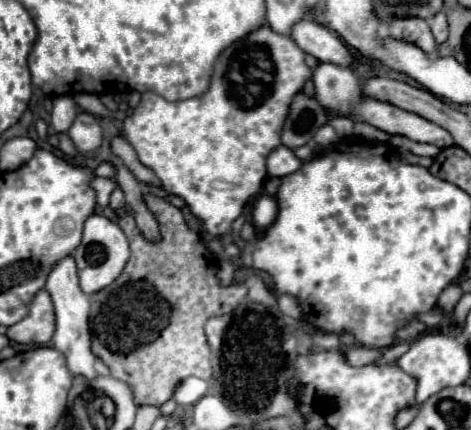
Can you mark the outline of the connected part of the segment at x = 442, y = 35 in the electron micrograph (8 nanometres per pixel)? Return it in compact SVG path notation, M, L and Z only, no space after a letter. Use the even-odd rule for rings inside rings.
M437 13L437 15L431 19L429 27L431 27L437 43L443 43L443 41L447 39L447 19L445 19L445 13Z

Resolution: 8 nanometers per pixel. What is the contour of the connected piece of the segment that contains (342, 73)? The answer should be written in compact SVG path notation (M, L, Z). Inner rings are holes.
M319 63L317 69L313 71L315 99L319 99L319 105L327 113L343 115L349 119L359 119L359 121L365 121L381 131L391 133L391 135L403 135L403 137L417 141L417 143L431 143L431 145L437 145L439 149L453 145L449 131L423 119L421 115L415 115L411 111L403 111L399 107L391 107L391 103L379 103L379 99L363 99L363 95L359 95L359 83L361 83L359 77L351 69L343 69L343 67L331 65L331 63Z

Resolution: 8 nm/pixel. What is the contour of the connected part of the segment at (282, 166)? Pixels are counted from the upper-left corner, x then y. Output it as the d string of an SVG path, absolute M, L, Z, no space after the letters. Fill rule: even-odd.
M279 145L267 157L267 171L271 177L285 177L289 173L295 173L299 167L301 167L301 159L297 159L295 153L283 145Z

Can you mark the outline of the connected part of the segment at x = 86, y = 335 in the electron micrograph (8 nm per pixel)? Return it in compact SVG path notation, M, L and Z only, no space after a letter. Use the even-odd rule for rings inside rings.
M65 257L61 263L55 265L55 269L47 277L45 289L53 299L55 315L57 315L57 329L53 335L53 347L67 357L67 367L69 367L71 375L83 375L85 379L95 379L95 375L99 375L99 371L95 367L97 357L91 351L89 297L79 287L79 277L77 277L77 267L75 267L73 257Z

